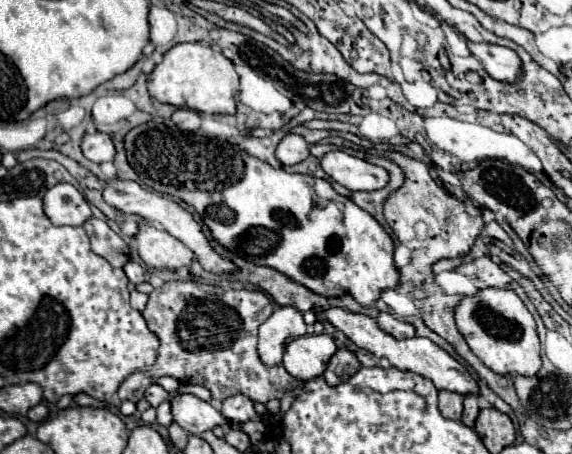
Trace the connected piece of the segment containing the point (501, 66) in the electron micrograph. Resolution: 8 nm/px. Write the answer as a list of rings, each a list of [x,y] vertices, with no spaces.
[[[467,43],[469,51],[481,61],[483,69],[489,73],[491,79],[501,83],[517,83],[523,75],[521,59],[515,51],[491,43]]]

